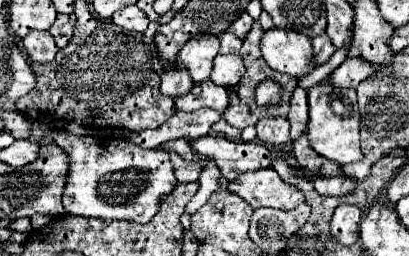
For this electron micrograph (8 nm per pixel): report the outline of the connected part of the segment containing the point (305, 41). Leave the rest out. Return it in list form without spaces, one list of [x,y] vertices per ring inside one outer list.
[[[271,28],[261,36],[263,60],[277,72],[301,78],[313,70],[311,38],[287,28]]]

